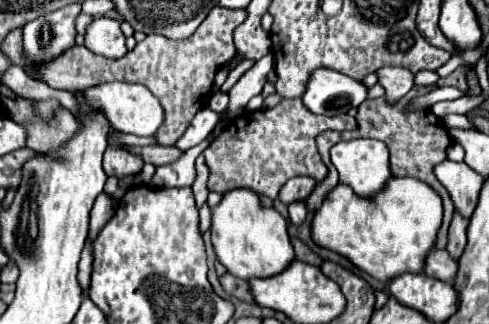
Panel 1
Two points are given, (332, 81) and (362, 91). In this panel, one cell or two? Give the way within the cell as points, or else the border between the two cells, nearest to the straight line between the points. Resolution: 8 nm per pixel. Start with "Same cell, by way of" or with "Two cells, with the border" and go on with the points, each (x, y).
Same cell, by way of (346, 86)

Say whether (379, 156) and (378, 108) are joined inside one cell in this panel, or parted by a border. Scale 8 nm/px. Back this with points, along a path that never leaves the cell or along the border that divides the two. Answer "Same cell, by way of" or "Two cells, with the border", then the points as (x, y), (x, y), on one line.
Two cells, with the border (340, 142), (342, 140), (348, 141), (358, 138), (381, 140), (390, 151), (393, 177)

